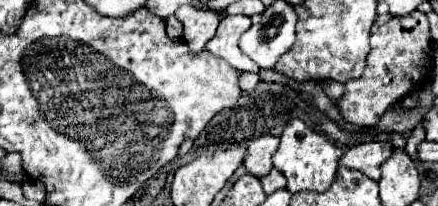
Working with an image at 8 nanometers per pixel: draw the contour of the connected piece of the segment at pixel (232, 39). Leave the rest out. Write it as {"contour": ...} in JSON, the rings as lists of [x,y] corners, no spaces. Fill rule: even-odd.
{"contour":[[[224,16],[220,20],[220,26],[216,30],[216,36],[206,44],[206,48],[224,58],[230,66],[234,66],[236,70],[242,72],[254,72],[258,74],[260,68],[256,66],[256,62],[252,62],[246,54],[242,54],[238,40],[240,36],[252,26],[252,20],[248,16]]]}

